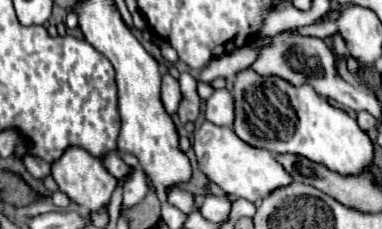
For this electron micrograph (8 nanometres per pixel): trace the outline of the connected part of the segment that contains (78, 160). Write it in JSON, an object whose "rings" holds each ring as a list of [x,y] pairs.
{"rings":[[[70,147],[66,149],[66,153],[52,165],[52,177],[58,183],[58,189],[74,203],[88,207],[92,213],[100,211],[102,207],[108,207],[110,197],[118,185],[118,181],[106,171],[106,167],[102,165],[100,159],[92,157],[88,151],[80,149],[80,147]]]}

